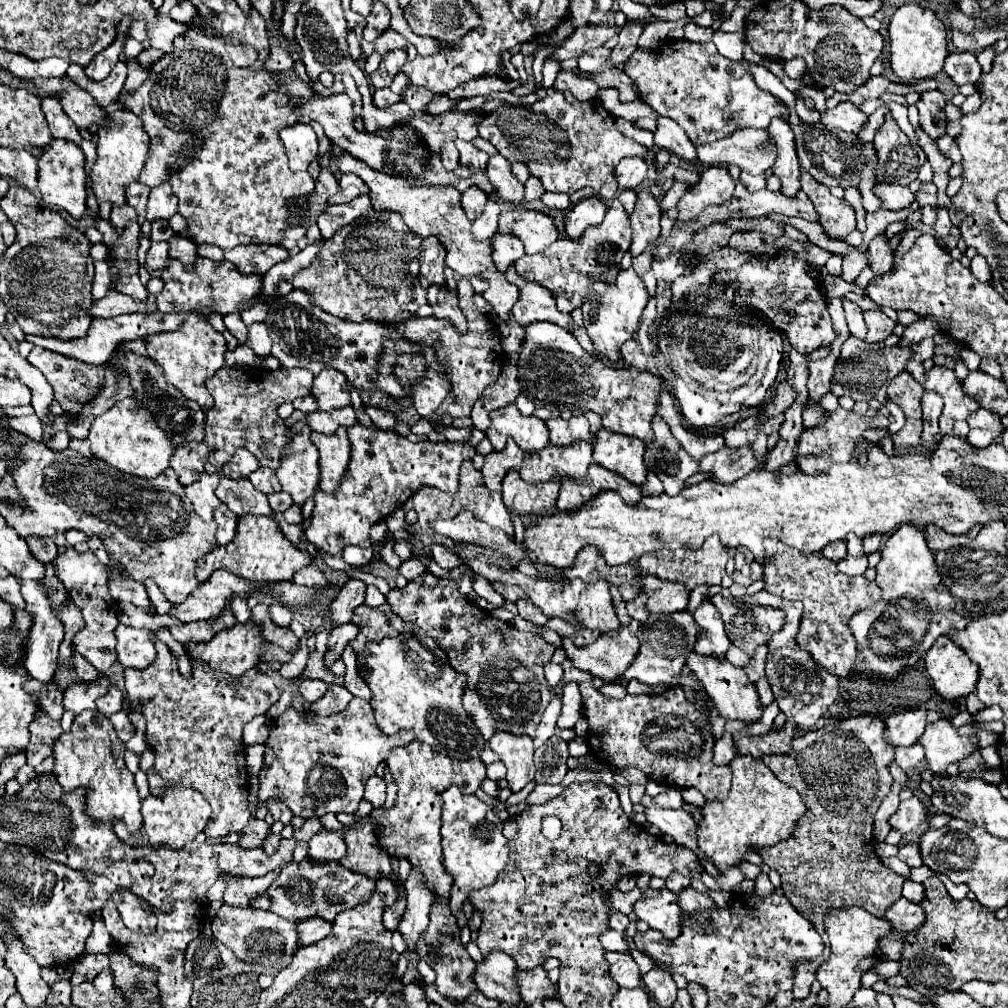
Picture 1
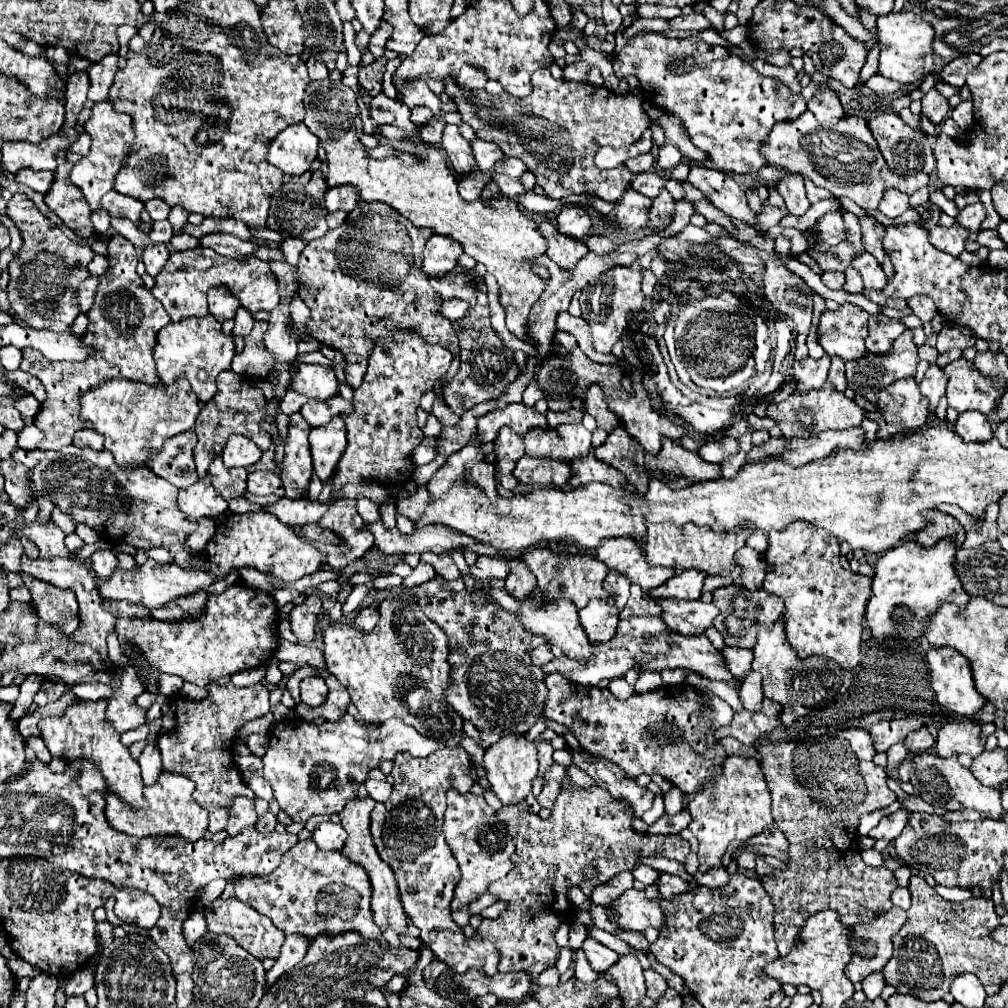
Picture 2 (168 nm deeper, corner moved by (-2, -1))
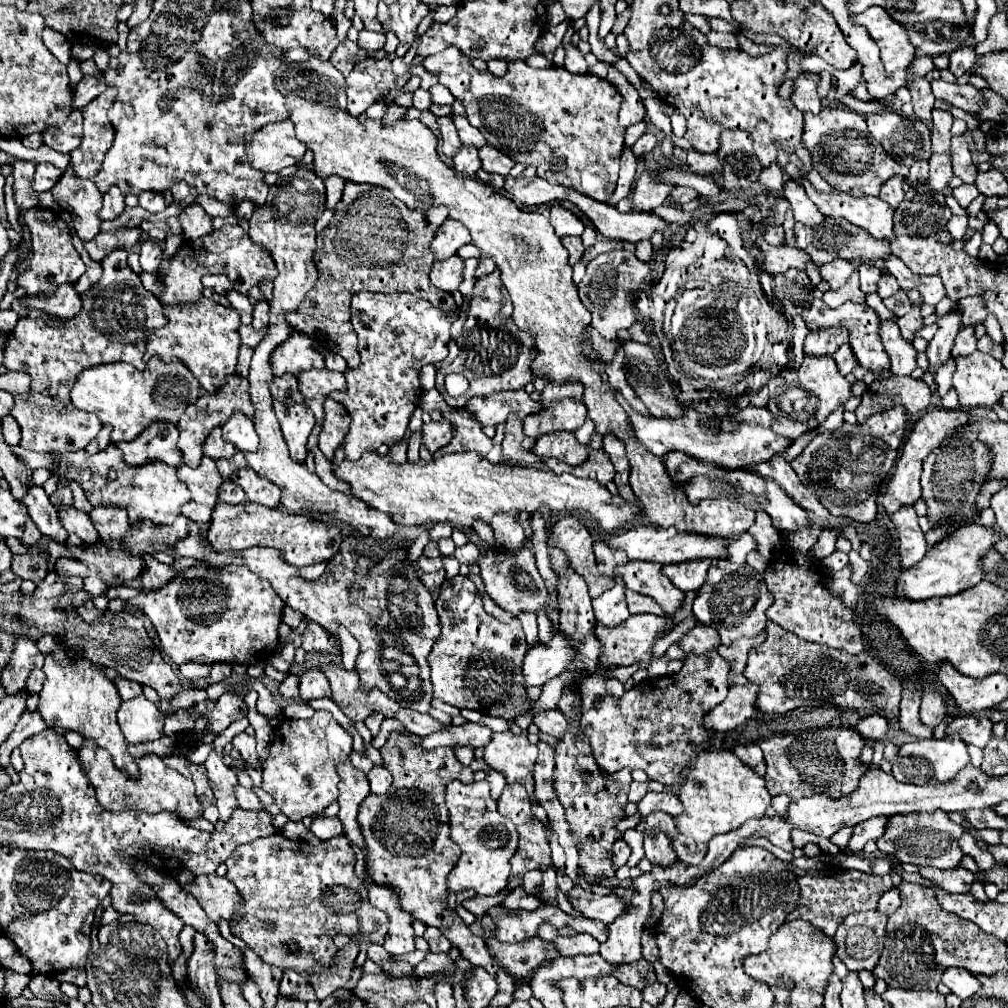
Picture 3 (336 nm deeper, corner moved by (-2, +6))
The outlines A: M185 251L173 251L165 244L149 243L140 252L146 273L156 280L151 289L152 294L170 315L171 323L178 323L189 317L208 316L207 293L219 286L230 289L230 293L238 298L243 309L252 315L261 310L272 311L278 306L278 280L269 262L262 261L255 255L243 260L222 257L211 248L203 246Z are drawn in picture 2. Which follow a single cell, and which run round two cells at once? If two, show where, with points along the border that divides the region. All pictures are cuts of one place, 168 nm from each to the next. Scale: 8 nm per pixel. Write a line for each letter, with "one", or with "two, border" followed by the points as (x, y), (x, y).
A: two, border (171, 250), (161, 270), (154, 277)

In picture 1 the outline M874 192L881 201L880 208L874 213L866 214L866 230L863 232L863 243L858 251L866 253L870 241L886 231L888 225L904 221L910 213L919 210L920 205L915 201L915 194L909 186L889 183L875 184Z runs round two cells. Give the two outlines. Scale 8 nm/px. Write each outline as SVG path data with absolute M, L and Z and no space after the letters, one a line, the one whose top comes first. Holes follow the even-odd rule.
M889 183L875 184L874 192L881 201L880 208L899 211L907 208L915 200L915 194L909 186Z
M914 200L909 207L899 211L890 211L879 208L874 211L874 213L867 212L865 218L866 230L863 232L863 243L857 247L858 251L866 253L870 241L872 241L876 235L886 231L888 225L898 221L904 221L912 211L916 212L916 210L919 210L920 205L918 204L919 203Z

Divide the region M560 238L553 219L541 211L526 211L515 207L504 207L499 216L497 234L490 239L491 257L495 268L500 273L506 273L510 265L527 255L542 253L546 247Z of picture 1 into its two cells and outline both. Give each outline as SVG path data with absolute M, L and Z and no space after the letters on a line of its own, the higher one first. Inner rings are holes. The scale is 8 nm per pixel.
M504 207L499 216L497 234L512 234L524 244L525 254L542 253L546 247L560 238L553 219L541 211L526 211Z
M496 234L490 239L491 257L495 268L500 273L506 273L510 265L525 256L524 244L516 235Z

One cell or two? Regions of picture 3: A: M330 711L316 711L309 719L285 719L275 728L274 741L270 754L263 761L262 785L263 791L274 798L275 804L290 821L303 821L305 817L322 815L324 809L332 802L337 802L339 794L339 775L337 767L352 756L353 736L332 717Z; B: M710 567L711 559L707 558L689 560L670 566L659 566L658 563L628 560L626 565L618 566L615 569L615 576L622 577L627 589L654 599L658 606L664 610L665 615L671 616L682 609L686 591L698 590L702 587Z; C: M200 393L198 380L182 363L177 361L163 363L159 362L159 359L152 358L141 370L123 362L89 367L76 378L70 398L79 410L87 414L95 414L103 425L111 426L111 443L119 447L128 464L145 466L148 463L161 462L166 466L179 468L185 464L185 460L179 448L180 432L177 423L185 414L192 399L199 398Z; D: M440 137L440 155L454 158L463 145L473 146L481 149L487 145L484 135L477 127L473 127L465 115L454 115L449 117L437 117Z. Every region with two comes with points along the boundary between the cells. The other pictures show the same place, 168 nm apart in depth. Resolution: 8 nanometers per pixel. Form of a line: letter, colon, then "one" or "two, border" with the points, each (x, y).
A: one
B: two, border (661, 566), (660, 571), (675, 586), (685, 591)
C: two, border (176, 424), (168, 421), (154, 421), (132, 440), (121, 441), (116, 444)
D: two, border (451, 115), (458, 138), (463, 144)

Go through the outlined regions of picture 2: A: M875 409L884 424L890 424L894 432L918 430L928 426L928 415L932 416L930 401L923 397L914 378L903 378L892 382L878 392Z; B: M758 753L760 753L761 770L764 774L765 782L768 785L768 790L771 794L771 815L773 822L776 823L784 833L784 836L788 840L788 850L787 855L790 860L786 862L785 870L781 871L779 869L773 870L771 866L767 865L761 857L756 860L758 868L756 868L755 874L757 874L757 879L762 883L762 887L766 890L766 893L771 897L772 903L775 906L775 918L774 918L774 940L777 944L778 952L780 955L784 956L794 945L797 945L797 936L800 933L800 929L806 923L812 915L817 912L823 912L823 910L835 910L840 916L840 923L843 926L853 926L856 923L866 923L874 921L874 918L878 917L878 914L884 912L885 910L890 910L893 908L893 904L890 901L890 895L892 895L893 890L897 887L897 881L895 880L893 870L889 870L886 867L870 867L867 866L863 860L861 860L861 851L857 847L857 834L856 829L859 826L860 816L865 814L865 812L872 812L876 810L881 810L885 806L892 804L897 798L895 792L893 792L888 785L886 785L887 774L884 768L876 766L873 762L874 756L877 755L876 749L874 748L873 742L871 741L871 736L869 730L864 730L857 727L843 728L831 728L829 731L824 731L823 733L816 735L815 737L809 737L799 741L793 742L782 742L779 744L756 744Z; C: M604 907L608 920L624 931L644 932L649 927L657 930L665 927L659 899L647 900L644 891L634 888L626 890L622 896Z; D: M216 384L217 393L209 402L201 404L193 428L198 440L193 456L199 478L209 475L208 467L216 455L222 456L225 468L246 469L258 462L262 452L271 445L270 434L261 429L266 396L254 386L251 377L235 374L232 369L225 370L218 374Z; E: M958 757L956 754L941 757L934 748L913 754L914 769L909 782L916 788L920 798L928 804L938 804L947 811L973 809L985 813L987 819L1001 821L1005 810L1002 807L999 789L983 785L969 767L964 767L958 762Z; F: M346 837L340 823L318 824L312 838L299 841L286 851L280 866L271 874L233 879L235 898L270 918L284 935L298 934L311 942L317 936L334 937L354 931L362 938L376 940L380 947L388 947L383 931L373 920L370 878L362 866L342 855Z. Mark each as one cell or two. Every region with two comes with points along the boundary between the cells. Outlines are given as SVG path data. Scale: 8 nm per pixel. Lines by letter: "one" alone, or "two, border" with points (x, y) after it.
A: one
B: one
C: one
D: two, border (263, 450), (249, 437), (234, 433), (225, 442), (221, 449), (221, 455)
E: one
F: two, border (311, 838), (323, 850), (339, 849), (341, 851)

